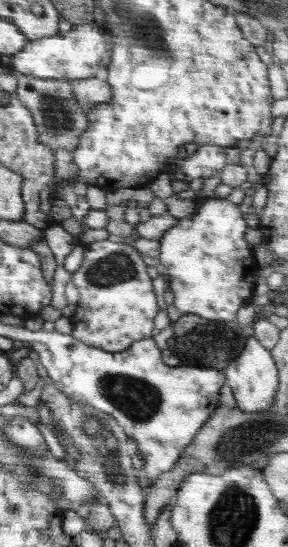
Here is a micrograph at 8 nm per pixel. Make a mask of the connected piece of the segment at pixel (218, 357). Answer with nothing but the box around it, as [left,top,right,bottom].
[167,314,247,371]

